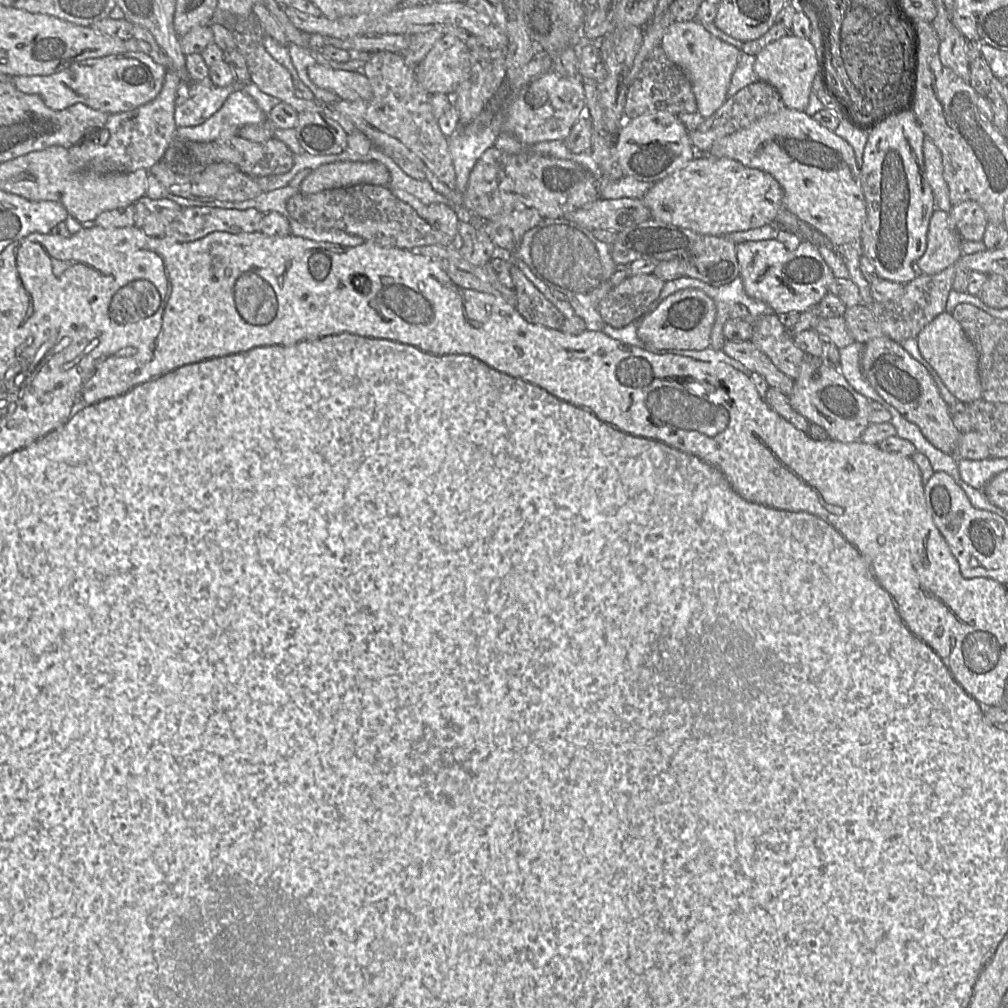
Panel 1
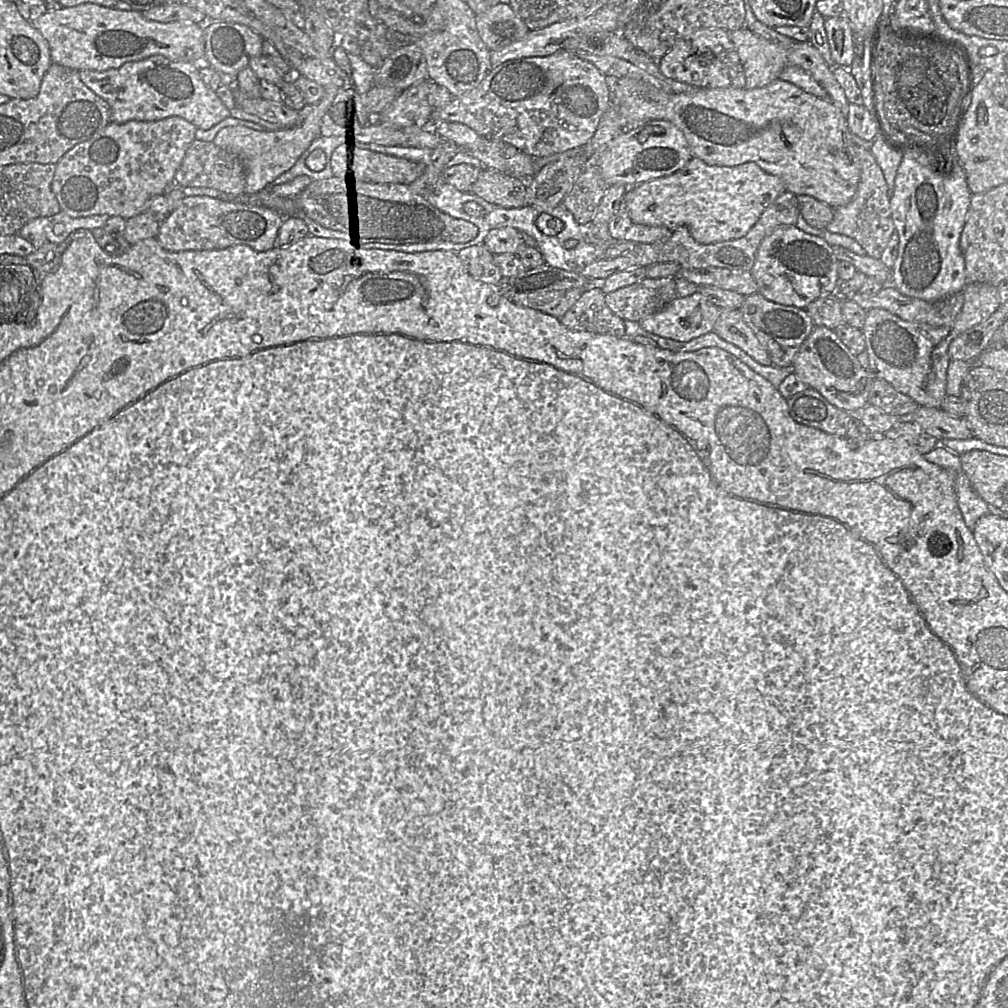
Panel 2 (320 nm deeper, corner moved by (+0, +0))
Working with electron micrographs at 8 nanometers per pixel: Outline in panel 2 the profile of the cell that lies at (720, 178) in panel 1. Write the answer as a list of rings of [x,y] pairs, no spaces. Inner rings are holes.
[[[692,157],[683,168],[671,175],[631,187],[626,195],[626,211],[635,224],[665,227],[671,231],[682,227],[696,242],[712,244],[738,239],[746,235],[761,214],[784,191],[786,191],[784,184],[779,177],[764,172],[754,162],[737,166],[717,166],[708,165]]]

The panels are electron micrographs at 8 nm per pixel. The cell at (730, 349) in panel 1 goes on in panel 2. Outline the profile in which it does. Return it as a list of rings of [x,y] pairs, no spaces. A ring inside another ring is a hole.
[[[740,309],[719,310],[713,331],[723,340],[737,346],[761,365],[772,365],[752,328],[743,320]]]

